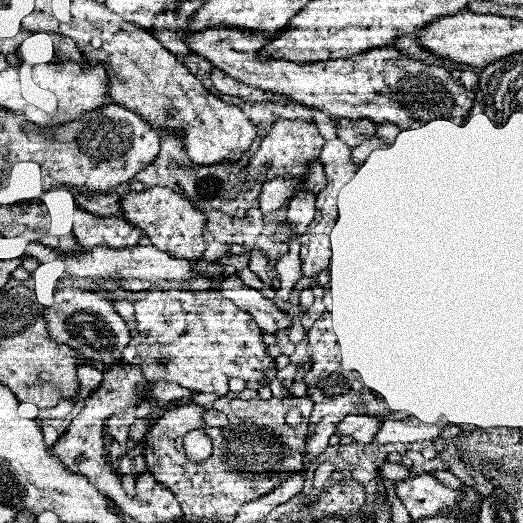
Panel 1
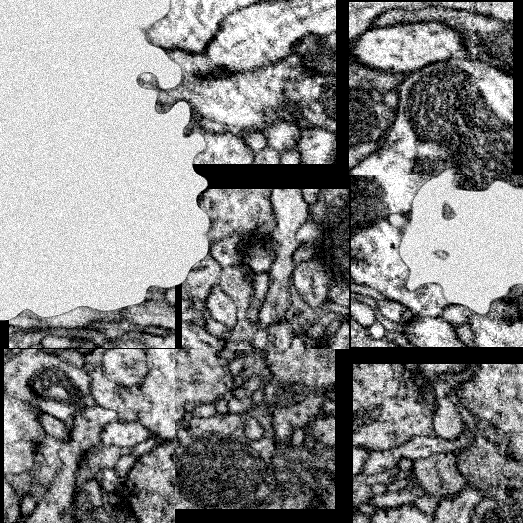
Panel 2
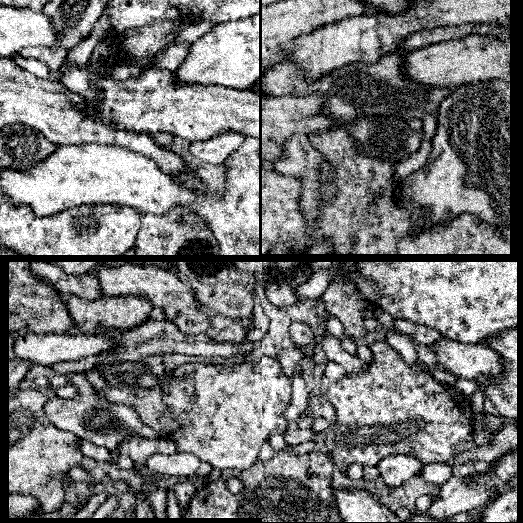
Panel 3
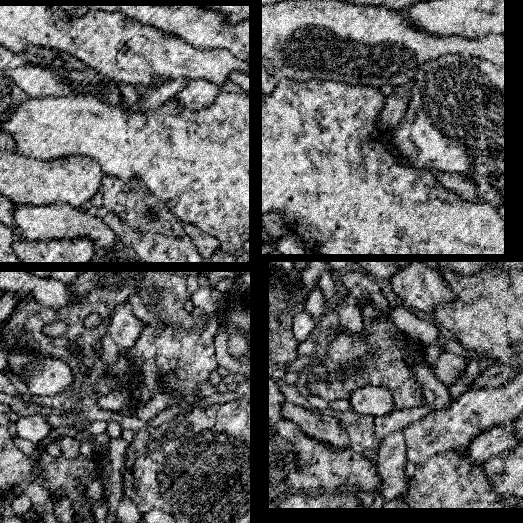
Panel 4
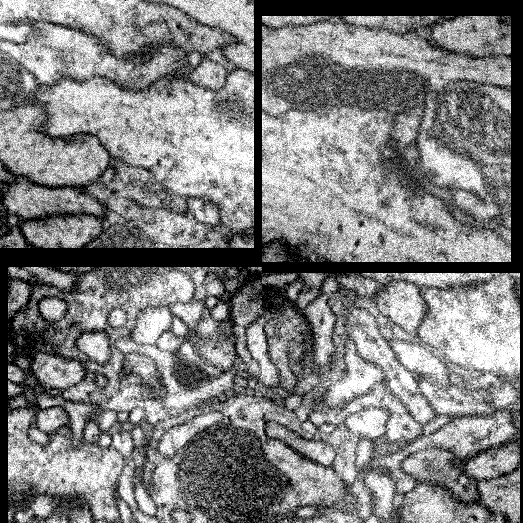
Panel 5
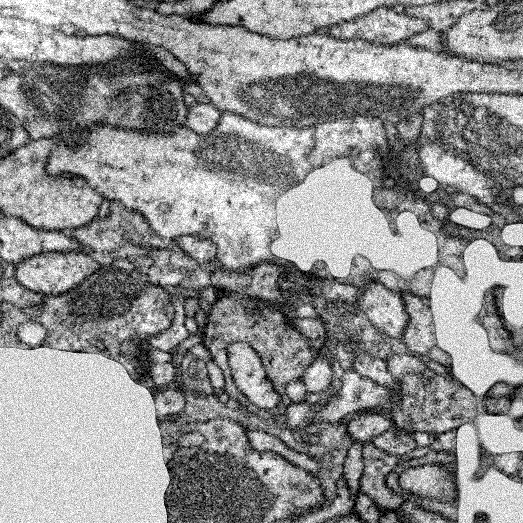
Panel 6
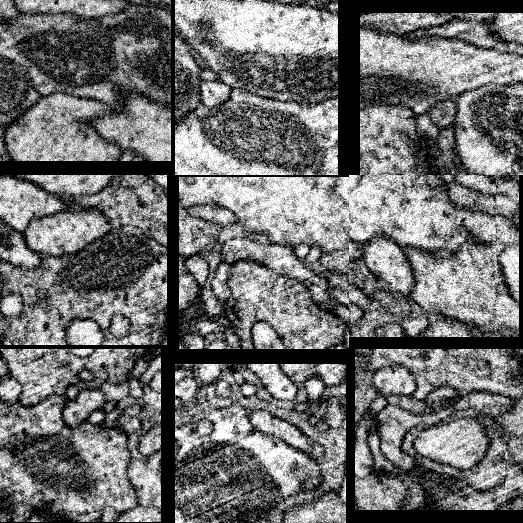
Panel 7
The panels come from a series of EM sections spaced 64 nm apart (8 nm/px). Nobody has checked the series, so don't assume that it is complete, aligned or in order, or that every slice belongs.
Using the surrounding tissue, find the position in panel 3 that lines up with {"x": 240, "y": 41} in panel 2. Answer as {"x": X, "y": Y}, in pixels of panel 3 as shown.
{"x": 278, "y": 77}

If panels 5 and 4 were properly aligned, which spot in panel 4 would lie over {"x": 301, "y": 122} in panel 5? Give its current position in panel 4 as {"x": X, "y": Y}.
{"x": 295, "y": 99}

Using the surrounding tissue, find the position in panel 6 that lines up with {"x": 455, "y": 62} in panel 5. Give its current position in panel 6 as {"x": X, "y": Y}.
{"x": 449, "y": 70}

